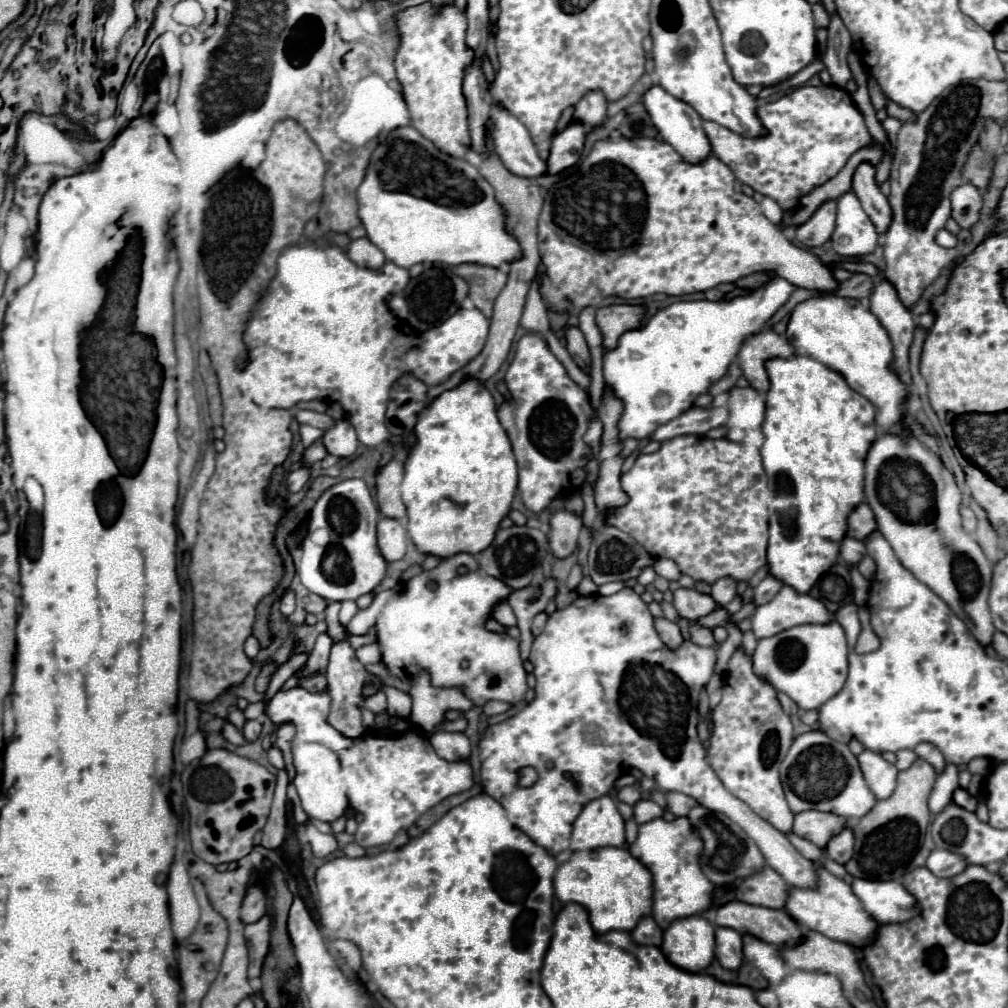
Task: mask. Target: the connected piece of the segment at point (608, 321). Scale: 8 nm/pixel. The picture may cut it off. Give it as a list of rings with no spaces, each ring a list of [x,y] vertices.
[[[620,304],[620,306],[604,306],[604,308],[600,308],[598,314],[596,314],[596,324],[598,324],[598,328],[604,334],[604,348],[614,348],[616,342],[618,342],[618,338],[626,330],[632,330],[634,326],[640,326],[640,320],[642,320],[642,308],[640,306]]]

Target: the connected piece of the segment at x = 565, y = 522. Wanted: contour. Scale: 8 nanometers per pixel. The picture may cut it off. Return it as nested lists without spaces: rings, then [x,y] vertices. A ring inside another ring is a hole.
[[[558,510],[550,516],[548,542],[550,542],[550,550],[554,552],[554,556],[566,558],[576,550],[580,528],[582,528],[582,516],[574,512]]]

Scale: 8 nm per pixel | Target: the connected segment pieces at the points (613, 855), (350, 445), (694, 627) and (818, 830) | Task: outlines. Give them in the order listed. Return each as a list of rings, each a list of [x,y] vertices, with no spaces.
[[[624,848],[574,852],[554,874],[554,892],[562,904],[580,904],[598,934],[610,930],[632,932],[640,918],[652,912],[652,874]]]
[[[336,420],[332,428],[328,428],[322,436],[324,448],[328,450],[328,454],[334,454],[338,458],[346,458],[352,456],[358,448],[358,436],[352,428],[352,424],[348,420]]]
[[[690,622],[688,632],[690,632],[690,640],[692,640],[694,644],[698,644],[698,646],[716,646],[710,628],[704,628],[704,626],[696,624],[696,622]]]
[[[806,810],[802,814],[794,816],[792,832],[800,838],[806,838],[814,842],[820,848],[826,848],[828,840],[838,834],[846,826],[846,818],[836,814],[826,814],[818,810]]]

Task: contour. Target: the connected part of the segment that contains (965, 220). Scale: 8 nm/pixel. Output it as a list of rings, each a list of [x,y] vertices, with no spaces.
[[[964,182],[952,190],[950,200],[952,200],[952,216],[956,218],[960,228],[970,228],[980,216],[982,208],[980,190],[974,184]]]

